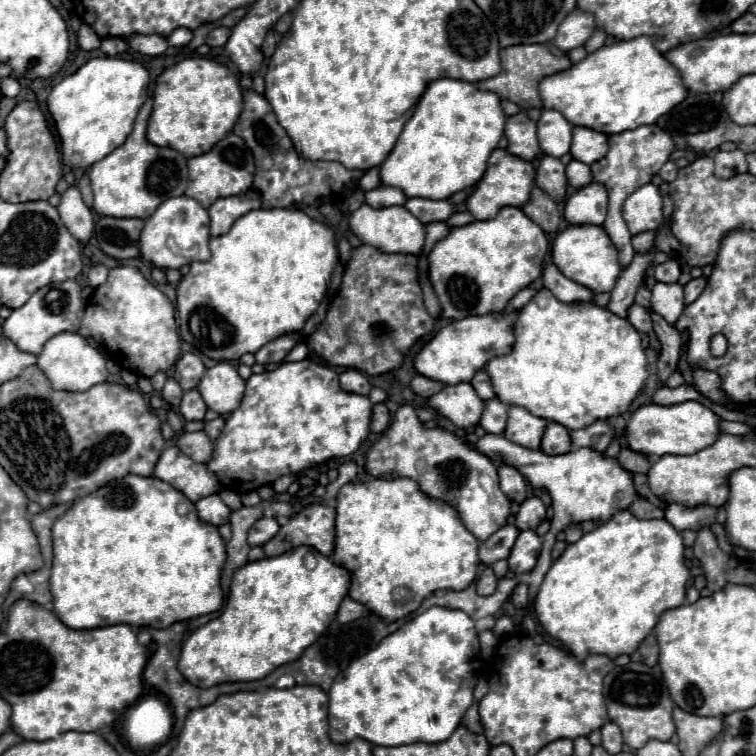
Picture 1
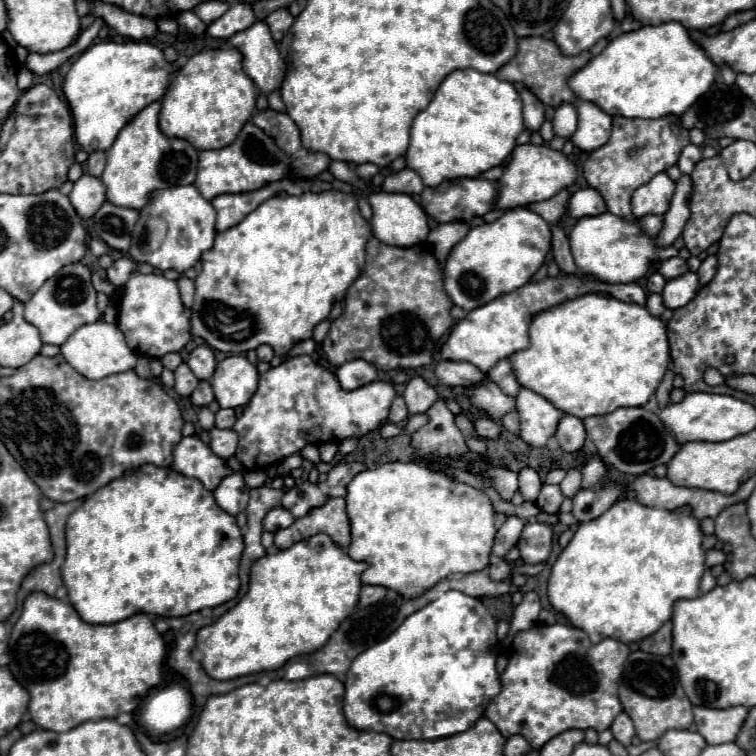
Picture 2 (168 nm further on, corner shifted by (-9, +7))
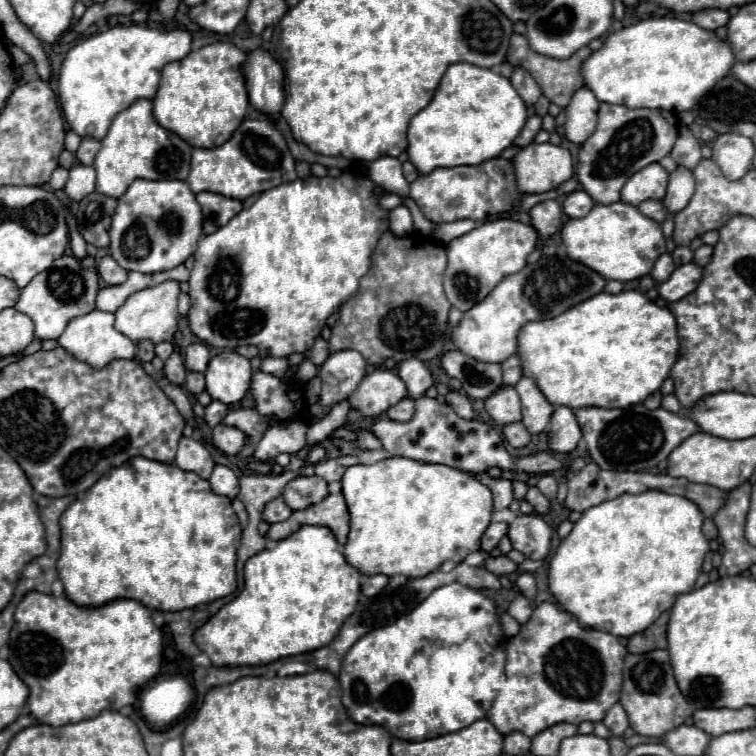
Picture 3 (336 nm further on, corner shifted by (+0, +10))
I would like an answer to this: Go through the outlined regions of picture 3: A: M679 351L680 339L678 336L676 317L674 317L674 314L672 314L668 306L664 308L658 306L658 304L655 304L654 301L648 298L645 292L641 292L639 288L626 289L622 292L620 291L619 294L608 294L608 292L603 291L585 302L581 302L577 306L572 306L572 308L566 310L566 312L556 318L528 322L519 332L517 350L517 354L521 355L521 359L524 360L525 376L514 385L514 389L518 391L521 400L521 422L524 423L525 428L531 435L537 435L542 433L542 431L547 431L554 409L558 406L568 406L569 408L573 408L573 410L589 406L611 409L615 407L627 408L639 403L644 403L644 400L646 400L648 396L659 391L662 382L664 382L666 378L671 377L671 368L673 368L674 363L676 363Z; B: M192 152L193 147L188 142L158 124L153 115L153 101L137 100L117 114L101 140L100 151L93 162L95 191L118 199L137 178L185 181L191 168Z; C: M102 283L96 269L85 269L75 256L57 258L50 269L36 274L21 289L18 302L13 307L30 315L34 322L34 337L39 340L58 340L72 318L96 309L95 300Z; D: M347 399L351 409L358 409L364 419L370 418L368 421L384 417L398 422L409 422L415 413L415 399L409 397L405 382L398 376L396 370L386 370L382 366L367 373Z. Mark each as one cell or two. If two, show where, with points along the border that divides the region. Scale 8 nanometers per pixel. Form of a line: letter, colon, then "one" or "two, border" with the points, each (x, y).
A: two, border (525, 375), (530, 374), (536, 379), (536, 384), (540, 391), (554, 407)
B: one
C: one
D: two, border (408, 397), (406, 396), (394, 403), (384, 413), (384, 416)

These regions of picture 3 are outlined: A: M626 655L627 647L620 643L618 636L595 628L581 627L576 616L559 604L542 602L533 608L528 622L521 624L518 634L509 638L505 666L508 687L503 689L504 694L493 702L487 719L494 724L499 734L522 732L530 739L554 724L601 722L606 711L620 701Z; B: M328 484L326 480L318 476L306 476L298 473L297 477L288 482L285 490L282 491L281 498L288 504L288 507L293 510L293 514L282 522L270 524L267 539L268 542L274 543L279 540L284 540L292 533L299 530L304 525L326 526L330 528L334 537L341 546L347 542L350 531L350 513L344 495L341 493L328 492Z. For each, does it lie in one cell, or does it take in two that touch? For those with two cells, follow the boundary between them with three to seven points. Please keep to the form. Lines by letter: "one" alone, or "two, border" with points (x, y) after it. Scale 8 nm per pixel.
A: one
B: two, border (329, 494), (318, 503), (312, 503), (302, 509), (295, 509), (293, 511)

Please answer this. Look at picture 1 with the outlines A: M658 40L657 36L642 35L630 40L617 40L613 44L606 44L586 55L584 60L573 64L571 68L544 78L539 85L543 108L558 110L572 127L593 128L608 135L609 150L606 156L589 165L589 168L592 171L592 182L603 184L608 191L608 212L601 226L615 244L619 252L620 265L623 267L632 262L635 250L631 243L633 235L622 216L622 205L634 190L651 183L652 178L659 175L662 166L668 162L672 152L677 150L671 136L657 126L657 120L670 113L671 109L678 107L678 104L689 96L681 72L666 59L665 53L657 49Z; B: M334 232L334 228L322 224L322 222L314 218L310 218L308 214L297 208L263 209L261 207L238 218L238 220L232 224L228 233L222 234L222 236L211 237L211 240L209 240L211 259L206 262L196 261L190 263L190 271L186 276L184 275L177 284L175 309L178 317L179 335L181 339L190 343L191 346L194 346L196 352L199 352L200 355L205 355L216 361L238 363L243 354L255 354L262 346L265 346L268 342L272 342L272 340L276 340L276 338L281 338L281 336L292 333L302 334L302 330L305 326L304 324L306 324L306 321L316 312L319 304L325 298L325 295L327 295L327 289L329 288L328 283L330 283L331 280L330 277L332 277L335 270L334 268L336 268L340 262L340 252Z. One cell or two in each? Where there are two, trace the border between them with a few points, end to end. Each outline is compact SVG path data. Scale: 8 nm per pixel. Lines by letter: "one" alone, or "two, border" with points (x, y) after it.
A: two, border (656, 123), (643, 124), (608, 135)
B: one

